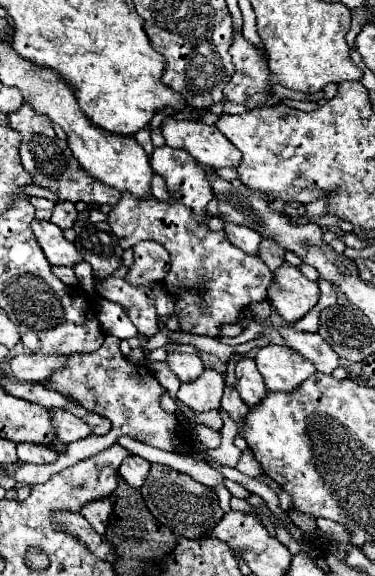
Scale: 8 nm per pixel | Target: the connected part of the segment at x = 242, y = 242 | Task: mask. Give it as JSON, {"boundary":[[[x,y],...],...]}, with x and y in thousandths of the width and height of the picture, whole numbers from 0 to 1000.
{"boundary":[[[600,385],[600,403],[611,410],[611,420],[632,431],[643,431],[653,441],[669,441],[669,444],[691,444],[691,424],[696,424],[696,413],[685,403],[669,403],[664,396],[637,396],[627,389],[605,389]]]}

